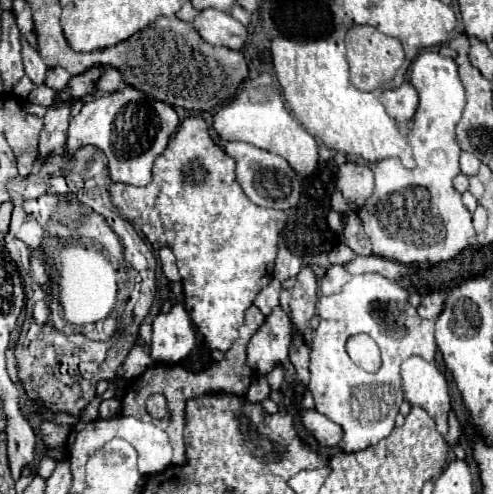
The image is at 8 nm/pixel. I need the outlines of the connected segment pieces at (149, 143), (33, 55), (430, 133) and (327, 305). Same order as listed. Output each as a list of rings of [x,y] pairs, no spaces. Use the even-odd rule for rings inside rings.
[[[125,86],[123,90],[85,102],[81,112],[71,118],[67,134],[67,154],[73,154],[85,144],[97,146],[109,160],[113,182],[145,186],[151,182],[151,168],[155,158],[161,156],[167,148],[169,136],[175,132],[177,124],[177,112],[169,104],[149,98],[137,88]]]
[[[21,36],[21,56],[23,56],[23,66],[25,66],[25,74],[33,80],[35,86],[41,86],[45,82],[45,72],[47,66],[41,60],[39,52]]]
[[[429,50],[413,60],[411,84],[419,94],[419,106],[411,120],[407,140],[411,140],[417,166],[409,170],[401,160],[379,160],[373,166],[373,196],[359,214],[367,236],[371,238],[375,256],[405,265],[433,265],[454,258],[475,238],[473,216],[461,202],[461,194],[453,188],[453,178],[461,172],[461,148],[455,140],[455,126],[465,108],[465,88],[457,76],[453,58],[443,58]]]
[[[359,274],[353,276],[337,294],[333,296],[321,296],[319,298],[319,326],[313,332],[311,340],[311,362],[309,362],[309,390],[315,400],[315,410],[325,414],[329,420],[339,424],[343,428],[343,440],[337,444],[341,452],[361,452],[363,448],[369,448],[371,444],[377,444],[379,440],[387,438],[395,426],[395,416],[399,412],[399,406],[403,402],[403,390],[401,390],[401,378],[399,378],[399,366],[409,356],[421,356],[423,360],[433,360],[435,356],[435,322],[423,320],[417,310],[409,304],[409,292],[381,276],[381,274]],[[365,332],[369,334],[383,356],[383,366],[377,374],[369,374],[363,368],[359,368],[349,354],[345,352],[345,342],[349,336]]]

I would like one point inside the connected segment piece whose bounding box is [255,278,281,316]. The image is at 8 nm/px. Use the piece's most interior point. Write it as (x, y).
(268, 298)

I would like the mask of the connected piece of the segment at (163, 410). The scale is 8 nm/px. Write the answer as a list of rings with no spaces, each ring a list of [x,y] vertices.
[[[153,394],[147,398],[147,412],[157,420],[169,420],[171,414],[167,410],[167,398],[163,394]]]

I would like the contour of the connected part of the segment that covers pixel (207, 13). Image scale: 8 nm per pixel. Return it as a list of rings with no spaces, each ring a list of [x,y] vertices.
[[[215,8],[201,10],[199,16],[193,20],[193,26],[201,34],[201,38],[213,46],[227,46],[233,50],[241,50],[241,46],[247,40],[245,26],[231,14],[225,14]]]

